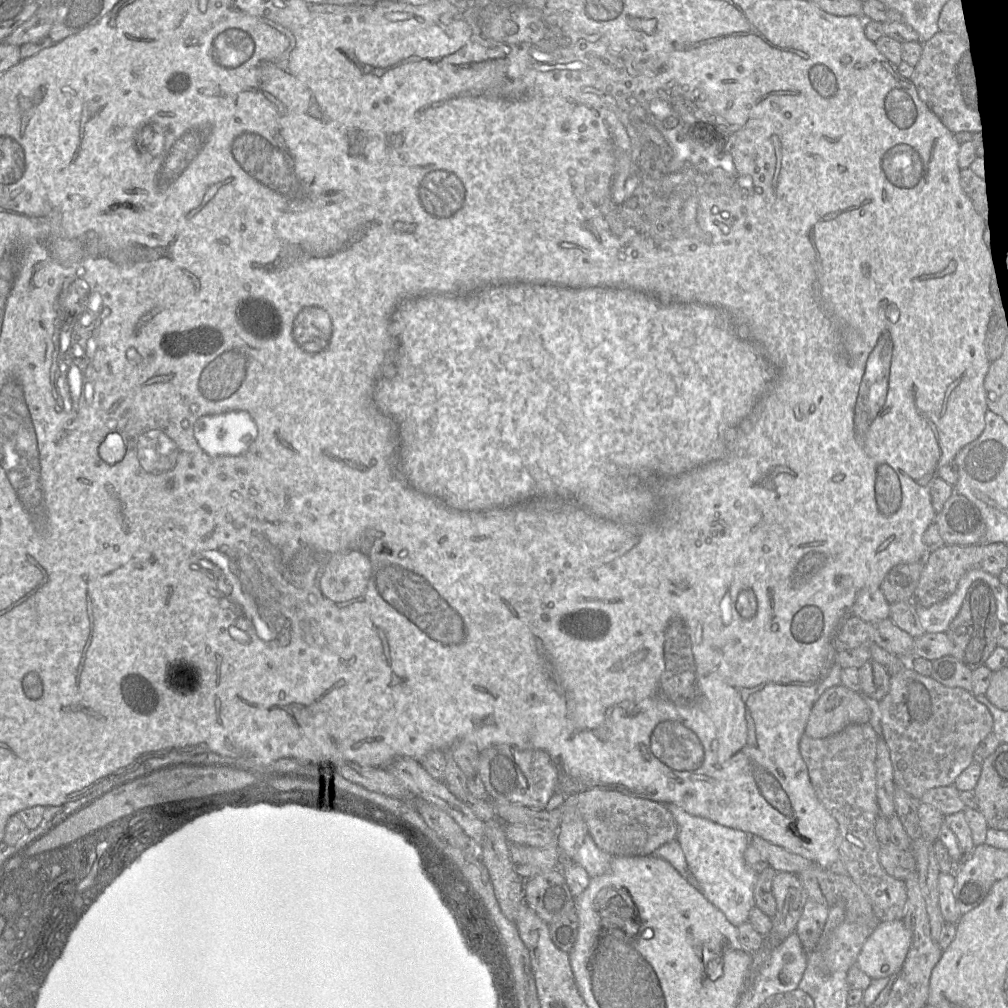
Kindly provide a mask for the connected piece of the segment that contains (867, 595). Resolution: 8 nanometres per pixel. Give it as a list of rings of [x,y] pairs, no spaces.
[[[881,589],[861,590],[855,599],[851,613],[868,623],[874,623],[890,616],[890,604]]]

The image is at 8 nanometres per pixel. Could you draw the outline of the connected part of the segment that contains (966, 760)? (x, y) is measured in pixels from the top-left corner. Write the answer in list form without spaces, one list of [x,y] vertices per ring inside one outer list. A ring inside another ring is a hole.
[[[909,664],[900,672],[890,677],[890,688],[882,700],[879,701],[882,714],[881,723],[893,763],[896,788],[900,787],[909,792],[913,797],[921,801],[925,792],[932,788],[954,785],[956,778],[974,762],[974,753],[980,742],[993,732],[993,717],[987,706],[979,702],[971,691],[961,687],[948,687],[933,679],[931,676],[923,676],[916,672]]]

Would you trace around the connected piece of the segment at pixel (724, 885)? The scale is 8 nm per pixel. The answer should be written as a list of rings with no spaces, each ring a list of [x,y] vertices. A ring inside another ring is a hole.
[[[674,804],[663,805],[671,812],[678,827],[677,840],[688,864],[687,881],[718,908],[732,925],[739,927],[747,922],[755,906],[754,888],[758,875],[744,860],[750,836],[741,830],[691,815]]]

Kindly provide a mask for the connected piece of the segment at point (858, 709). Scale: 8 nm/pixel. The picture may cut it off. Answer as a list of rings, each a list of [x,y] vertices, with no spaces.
[[[842,684],[828,688],[814,703],[804,734],[826,738],[850,724],[869,723],[871,711],[860,692]]]

